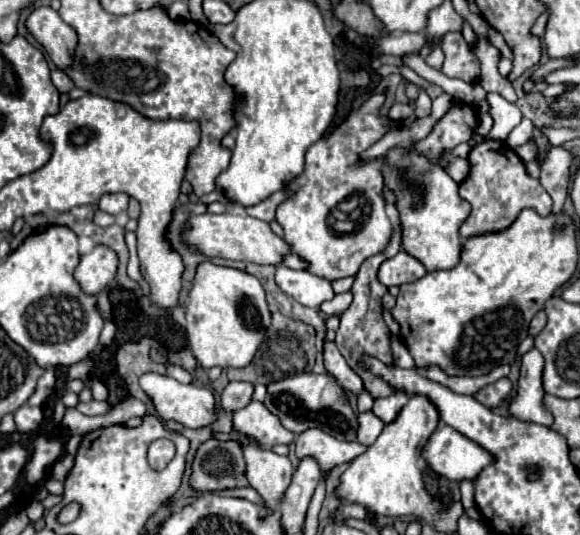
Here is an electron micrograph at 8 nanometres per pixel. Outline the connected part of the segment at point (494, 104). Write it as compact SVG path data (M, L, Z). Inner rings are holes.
M489 93L485 101L489 103L489 115L495 121L489 137L495 141L505 141L509 131L521 123L521 111L515 105L511 105L509 101L505 101L501 95Z

